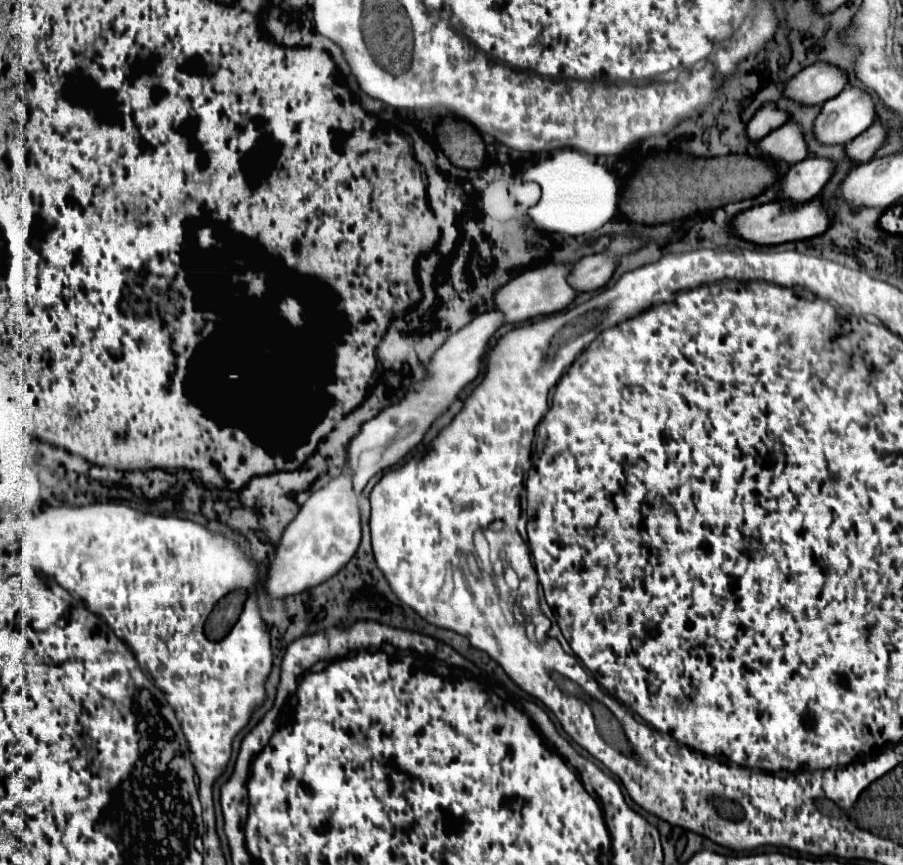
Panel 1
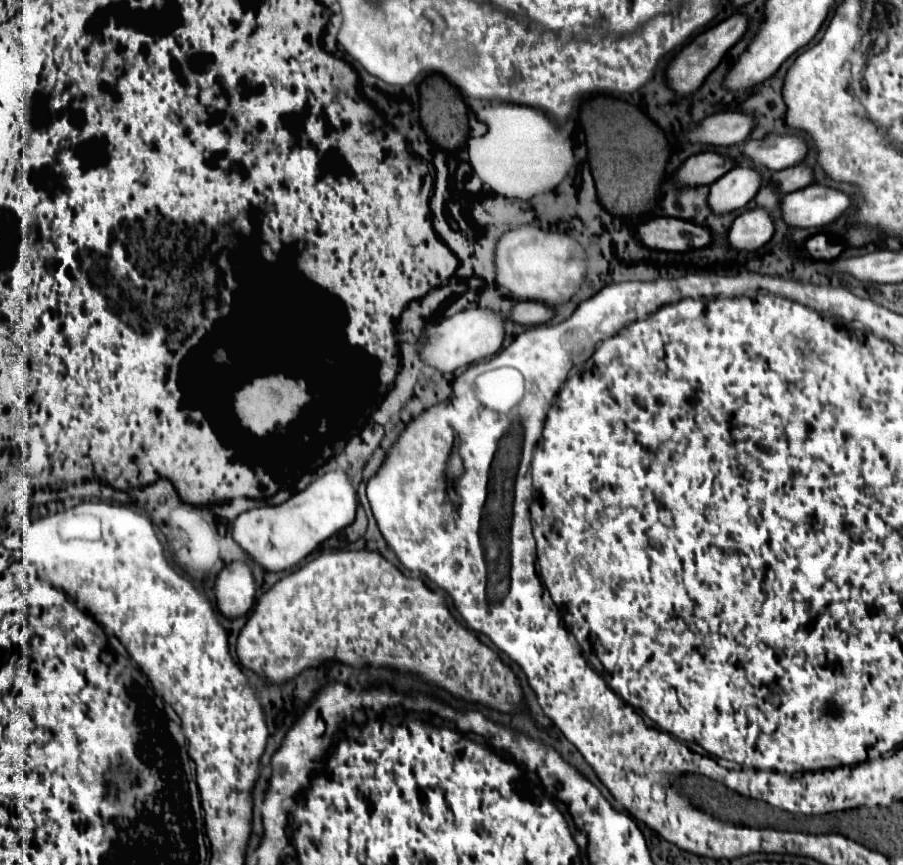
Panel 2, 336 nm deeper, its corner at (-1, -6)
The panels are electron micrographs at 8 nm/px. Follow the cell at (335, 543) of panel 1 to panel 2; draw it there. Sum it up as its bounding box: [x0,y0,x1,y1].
[215,562,255,618]

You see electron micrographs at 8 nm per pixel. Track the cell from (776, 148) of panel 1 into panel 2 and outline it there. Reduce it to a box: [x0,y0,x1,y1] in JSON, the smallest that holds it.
[707,168,759,214]

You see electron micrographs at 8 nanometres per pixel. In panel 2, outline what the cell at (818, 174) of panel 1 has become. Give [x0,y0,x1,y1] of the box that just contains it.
[727,208,775,252]

